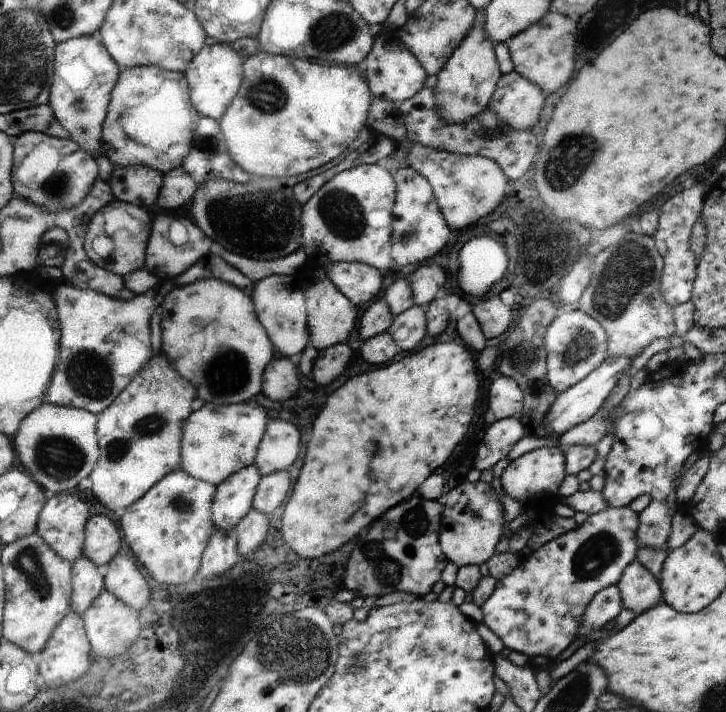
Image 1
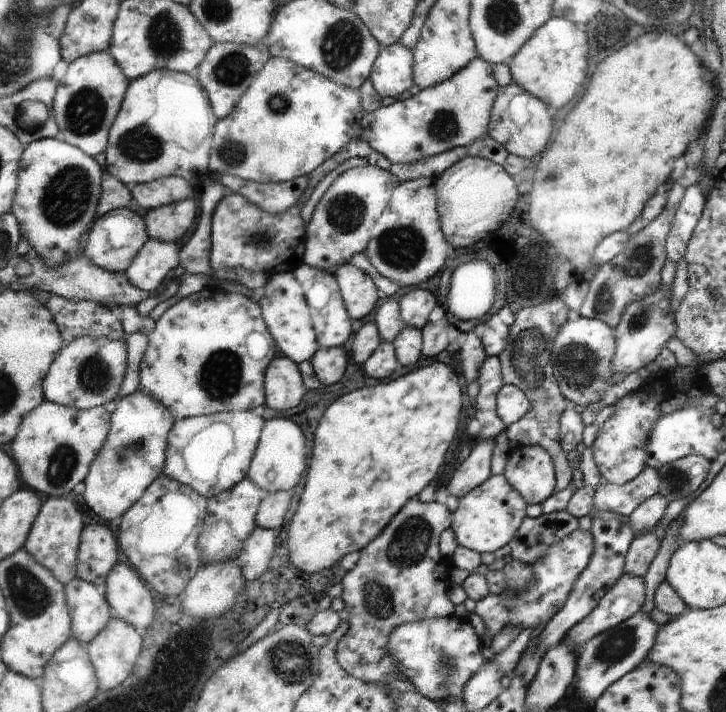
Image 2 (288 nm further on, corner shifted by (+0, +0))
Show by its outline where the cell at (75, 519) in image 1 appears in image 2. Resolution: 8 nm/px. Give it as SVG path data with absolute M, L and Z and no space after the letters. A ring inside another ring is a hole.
M45 498L45 506L41 510L41 516L37 518L33 532L29 536L29 542L25 544L25 550L29 550L43 566L47 566L65 586L73 582L79 566L81 556L81 512L71 500L65 498Z

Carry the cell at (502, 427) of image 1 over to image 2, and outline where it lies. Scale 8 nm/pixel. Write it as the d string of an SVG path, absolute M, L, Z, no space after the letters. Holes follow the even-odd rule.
M499 436L479 442L475 452L469 454L469 458L461 464L461 468L453 476L451 486L449 486L451 494L455 494L457 498L463 498L495 476L493 474L493 454L497 448L497 440Z

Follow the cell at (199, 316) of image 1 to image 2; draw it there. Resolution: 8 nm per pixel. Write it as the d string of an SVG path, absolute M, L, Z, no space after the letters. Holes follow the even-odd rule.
M205 288L193 294L157 322L141 362L141 388L161 400L177 420L203 414L257 410L267 404L265 374L279 356L265 314L257 298Z

